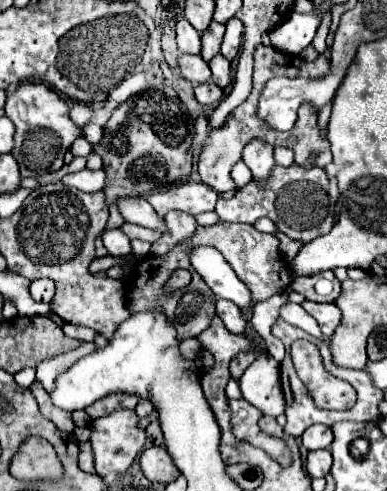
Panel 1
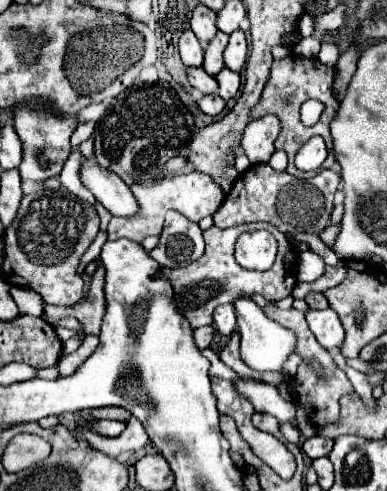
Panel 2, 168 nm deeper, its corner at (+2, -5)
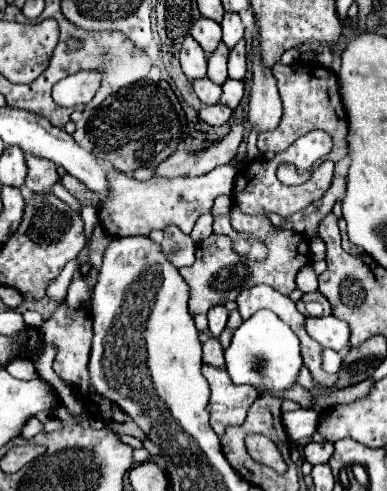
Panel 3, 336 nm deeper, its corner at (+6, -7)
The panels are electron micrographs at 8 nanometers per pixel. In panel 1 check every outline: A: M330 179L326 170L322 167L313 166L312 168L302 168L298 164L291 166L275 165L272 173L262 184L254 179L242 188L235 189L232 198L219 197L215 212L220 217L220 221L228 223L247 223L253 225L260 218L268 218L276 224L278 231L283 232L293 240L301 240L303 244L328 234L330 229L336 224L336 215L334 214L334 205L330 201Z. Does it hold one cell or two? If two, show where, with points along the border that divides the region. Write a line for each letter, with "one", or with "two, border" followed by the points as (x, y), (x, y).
A: one

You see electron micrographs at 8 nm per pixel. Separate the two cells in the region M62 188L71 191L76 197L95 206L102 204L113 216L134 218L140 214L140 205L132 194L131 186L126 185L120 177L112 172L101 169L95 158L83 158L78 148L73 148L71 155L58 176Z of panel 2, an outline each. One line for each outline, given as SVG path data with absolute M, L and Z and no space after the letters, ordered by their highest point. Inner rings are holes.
M73 148L71 155L66 160L66 164L58 176L59 182L62 184L62 188L66 188L67 191L71 191L76 197L90 203L95 206L97 203L96 198L90 191L90 188L84 185L81 178L81 167L83 167L83 158L78 148Z
M85 158L81 178L97 203L102 204L111 215L134 218L140 214L140 205L132 194L131 186L114 173L101 169L95 158Z

